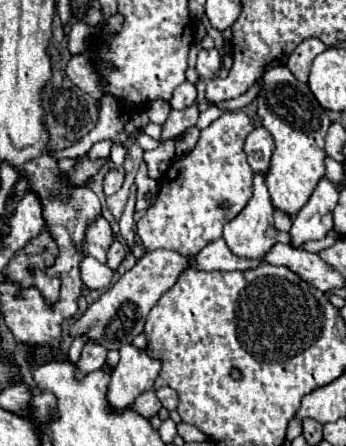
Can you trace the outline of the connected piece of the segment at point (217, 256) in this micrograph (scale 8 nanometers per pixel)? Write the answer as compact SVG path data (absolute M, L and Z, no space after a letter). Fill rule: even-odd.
M223 238L211 242L195 256L197 270L241 270L243 272L249 268L257 268L261 262L263 260L233 256L233 252L229 252L229 246L225 244Z

